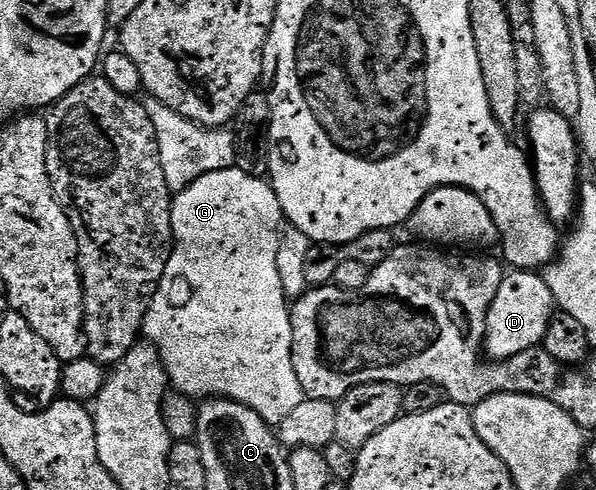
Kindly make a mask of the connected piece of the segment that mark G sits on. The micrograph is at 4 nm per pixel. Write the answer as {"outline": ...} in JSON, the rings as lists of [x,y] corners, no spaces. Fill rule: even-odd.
{"outline":[[[230,168],[220,170],[219,172],[209,172],[195,180],[195,184],[191,184],[186,190],[176,191],[173,199],[173,211],[171,212],[171,228],[173,229],[173,252],[169,255],[169,263],[165,269],[165,275],[161,278],[161,285],[158,286],[153,294],[153,301],[149,304],[149,310],[145,314],[145,324],[143,334],[155,347],[160,359],[165,364],[165,373],[169,375],[169,381],[174,391],[188,394],[194,400],[208,400],[214,396],[218,398],[230,398],[236,402],[242,402],[244,406],[249,406],[255,412],[259,412],[259,416],[263,416],[263,420],[270,424],[279,424],[287,416],[291,416],[291,412],[295,412],[295,408],[299,408],[299,404],[306,399],[303,388],[299,384],[299,376],[295,376],[295,368],[293,367],[293,337],[291,336],[291,316],[289,315],[291,306],[283,292],[283,280],[279,280],[279,252],[282,248],[283,237],[281,238],[281,222],[283,226],[283,215],[281,213],[281,205],[279,204],[279,196],[273,191],[272,185],[264,177],[258,176],[256,173],[248,174],[245,170],[237,170],[238,168]]]}

